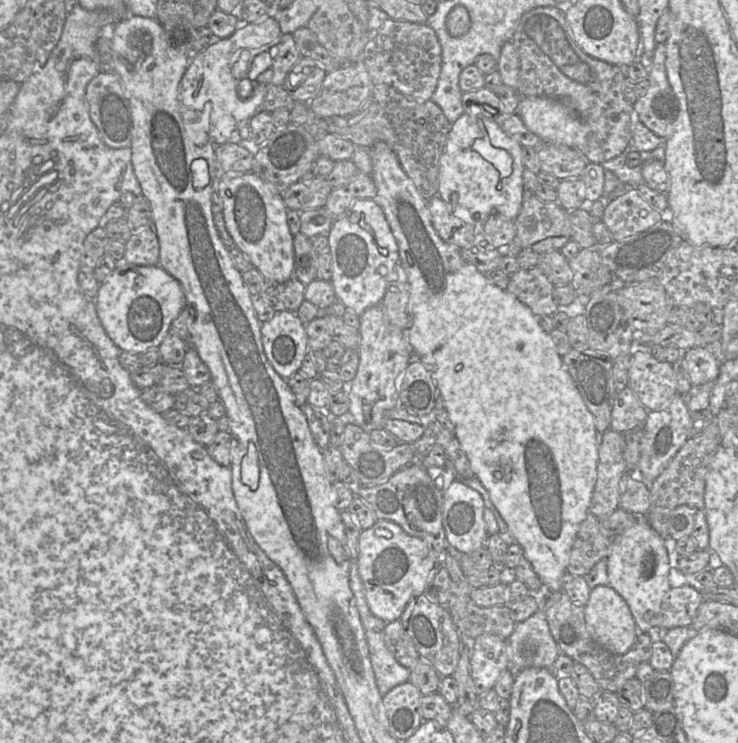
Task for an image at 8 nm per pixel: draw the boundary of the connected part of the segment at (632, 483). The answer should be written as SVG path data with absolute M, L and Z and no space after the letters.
M627 472L620 482L619 507L636 516L646 516L650 508L650 492L645 483Z

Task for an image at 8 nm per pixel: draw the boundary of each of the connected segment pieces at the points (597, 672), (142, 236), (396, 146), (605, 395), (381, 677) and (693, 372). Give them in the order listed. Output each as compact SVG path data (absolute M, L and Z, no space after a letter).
M563 591L547 592L544 613L551 635L560 652L587 667L602 690L616 693L629 679L636 677L638 666L643 662L648 662L651 657L655 633L638 631L631 648L621 655L599 646L587 631L584 606L573 603Z
M152 225L135 228L130 239L125 242L124 262L138 266L159 265L159 241Z
M379 84L355 113L318 119L318 124L329 134L341 136L356 146L371 149L377 142L385 142L397 155L420 195L426 200L438 195L439 161L451 124L432 100L415 100L392 86Z
M573 348L562 357L586 407L594 416L596 430L601 433L610 429L615 400L612 396L614 361L609 357L596 358Z
M366 630L371 665L381 696L395 686L409 681L410 670L401 665L388 650L381 631Z
M694 347L683 352L682 365L691 385L715 382L722 360L710 347Z

